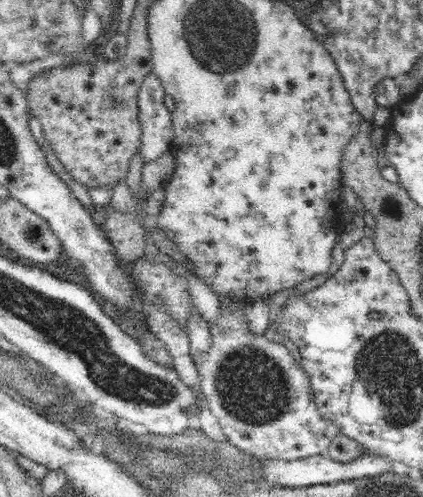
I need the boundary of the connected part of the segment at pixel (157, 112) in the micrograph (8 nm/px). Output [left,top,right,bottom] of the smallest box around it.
[139,71,175,163]

